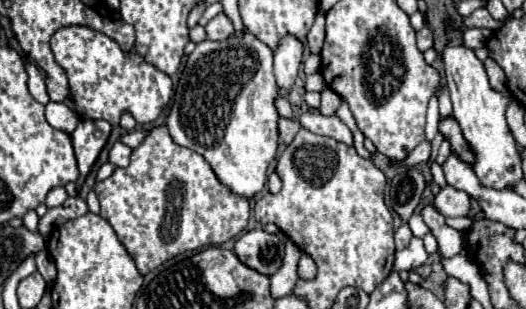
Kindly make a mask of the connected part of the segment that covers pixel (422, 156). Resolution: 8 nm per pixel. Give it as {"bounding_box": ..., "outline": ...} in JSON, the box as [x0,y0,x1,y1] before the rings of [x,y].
{"bounding_box":[405,140,431,166],"outline":[[[423,140],[423,142],[405,158],[405,164],[407,164],[407,166],[417,166],[419,162],[427,162],[427,160],[429,160],[429,154],[431,154],[431,142]]]}

